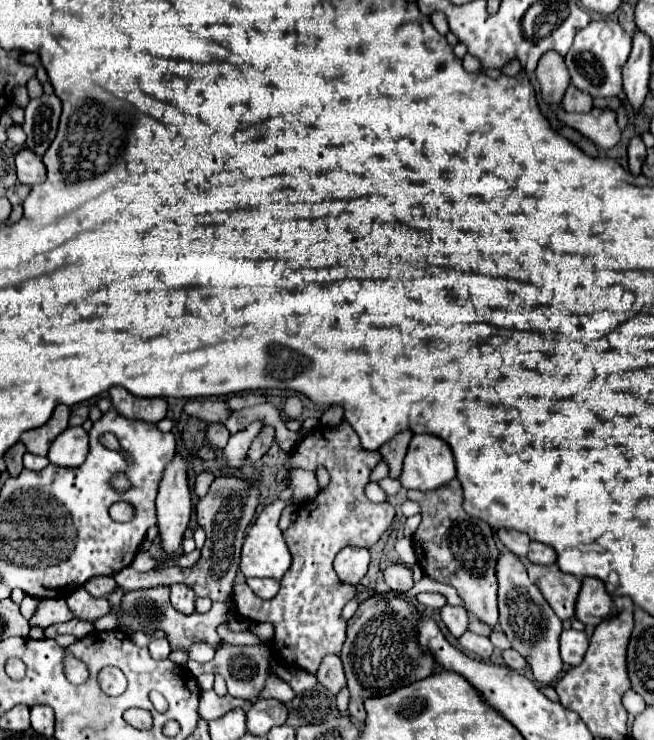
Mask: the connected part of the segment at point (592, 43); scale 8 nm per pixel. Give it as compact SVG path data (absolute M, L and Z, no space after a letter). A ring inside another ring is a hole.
M601 19L591 21L585 29L577 33L573 47L565 55L565 63L575 87L583 89L591 97L615 97L623 89L621 69L629 53L631 53L631 35L627 35L619 23Z

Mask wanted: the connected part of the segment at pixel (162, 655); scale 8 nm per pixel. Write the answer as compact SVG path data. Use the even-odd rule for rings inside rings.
M153 639L149 643L149 653L151 653L153 659L167 659L169 653L171 653L169 641L167 639Z

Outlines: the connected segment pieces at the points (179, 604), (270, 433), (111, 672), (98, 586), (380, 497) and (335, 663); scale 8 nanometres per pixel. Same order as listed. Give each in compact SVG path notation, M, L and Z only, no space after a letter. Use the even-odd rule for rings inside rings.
M171 585L171 605L181 613L191 615L195 611L195 593L187 585Z
M265 425L247 452L248 460L253 463L259 461L273 445L274 436L275 429L270 425Z
M105 667L99 673L99 685L107 695L121 695L127 689L127 679L121 669L117 667Z
M97 576L95 579L89 579L83 585L95 598L105 597L110 594L116 587L113 576Z
M369 483L369 485L365 487L365 495L367 495L373 503L381 503L381 501L385 501L385 499L387 499L385 491L383 491L377 483Z
M327 655L319 669L317 669L317 681L327 687L333 695L339 693L341 687L345 687L345 673L343 673L343 665L341 665L341 659L337 655Z

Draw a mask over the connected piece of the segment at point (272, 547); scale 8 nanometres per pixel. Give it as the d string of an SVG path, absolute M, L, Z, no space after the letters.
M293 497L287 501L278 500L271 503L261 515L259 519L251 525L245 543L243 543L243 551L241 551L241 573L245 577L273 577L273 579L281 579L285 575L285 571L291 567L291 553L283 541L283 533L277 527L277 521L281 517L283 507L293 504Z

